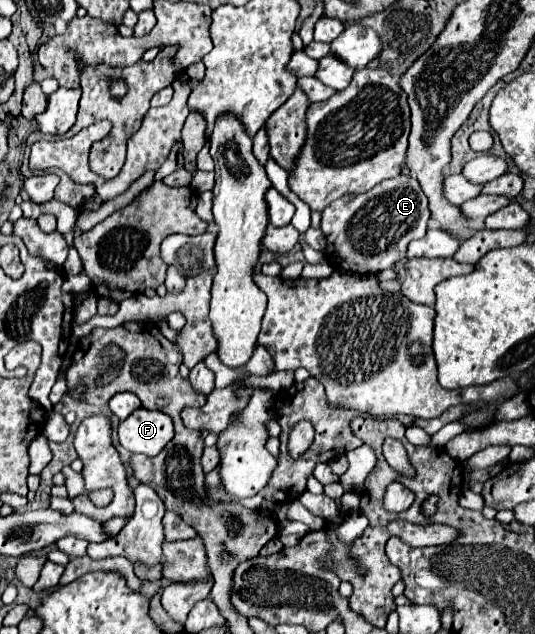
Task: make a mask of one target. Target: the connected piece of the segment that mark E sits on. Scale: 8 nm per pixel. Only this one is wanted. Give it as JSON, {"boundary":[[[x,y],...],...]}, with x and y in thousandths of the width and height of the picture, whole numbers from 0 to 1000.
{"boundary":[[[748,274],[744,281],[714,284],[684,306],[669,306],[650,319],[621,319],[602,334],[598,360],[609,372],[606,407],[624,426],[673,435],[736,423],[748,410],[759,410],[766,379],[796,369],[800,344],[800,312],[774,281]]]}

